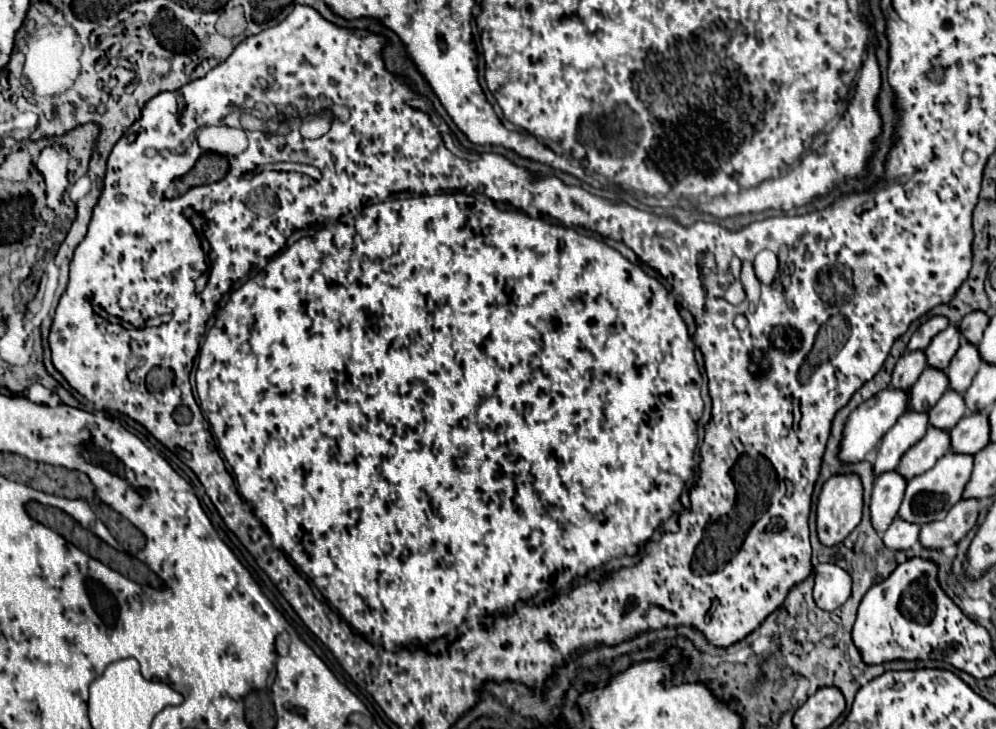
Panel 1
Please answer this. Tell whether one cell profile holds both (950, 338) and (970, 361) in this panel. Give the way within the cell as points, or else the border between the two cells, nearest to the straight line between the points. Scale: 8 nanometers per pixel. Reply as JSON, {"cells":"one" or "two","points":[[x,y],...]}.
{"cells":"two","points":[[945,370],[950,365],[952,358],[956,355],[956,352],[958,351],[958,348],[961,344],[961,339],[963,339]]}

